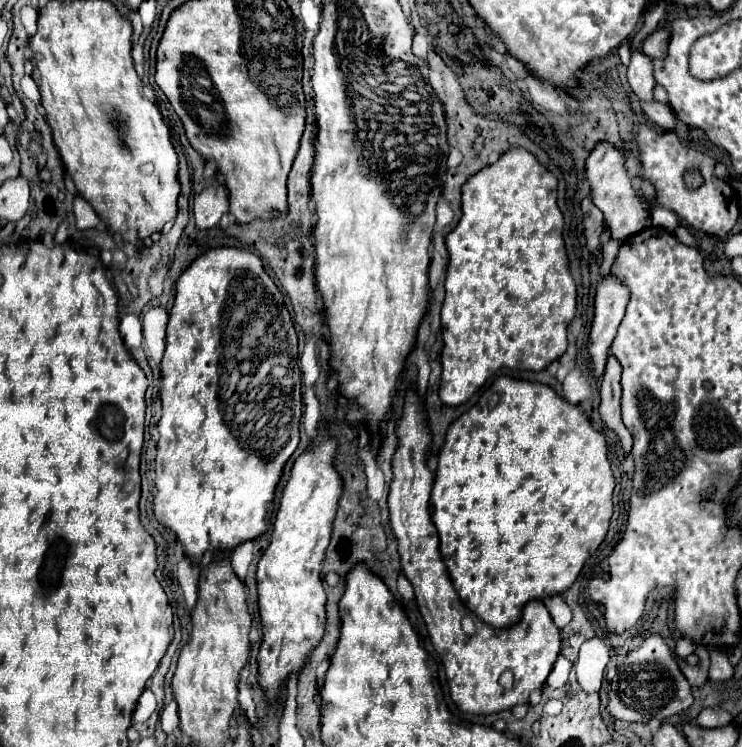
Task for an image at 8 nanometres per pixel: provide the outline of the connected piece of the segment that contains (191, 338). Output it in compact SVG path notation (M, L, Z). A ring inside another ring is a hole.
M213 248L207 254L199 256L177 280L175 284L175 302L169 312L169 326L167 326L167 348L161 362L161 374L163 374L163 386L161 386L161 402L163 402L163 416L159 420L159 434L161 440L157 444L157 458L155 458L155 496L153 496L153 514L157 522L165 528L169 528L179 542L183 544L185 556L191 560L191 564L199 564L203 552L207 550L233 550L243 542L257 540L261 534L269 530L267 522L267 510L275 498L275 488L281 480L283 468L291 454L295 452L299 444L299 420L301 420L301 392L299 390L281 390L281 382L285 386L295 386L295 364L297 364L297 334L291 322L291 316L285 308L283 294L277 290L273 278L263 270L263 262L257 254L243 250L243 248ZM269 358L283 358L283 366L275 366L271 372L267 372L265 378L257 378L257 368L249 370L249 380L253 386L239 386L243 372L241 366L247 364L247 360L269 360ZM251 392L257 392L251 396Z

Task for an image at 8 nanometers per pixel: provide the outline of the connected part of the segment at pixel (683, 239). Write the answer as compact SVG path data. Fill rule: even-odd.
M679 225L674 230L674 235L681 243L693 247L697 250L700 250L700 246L697 244L693 236L689 233L689 231L685 227Z

